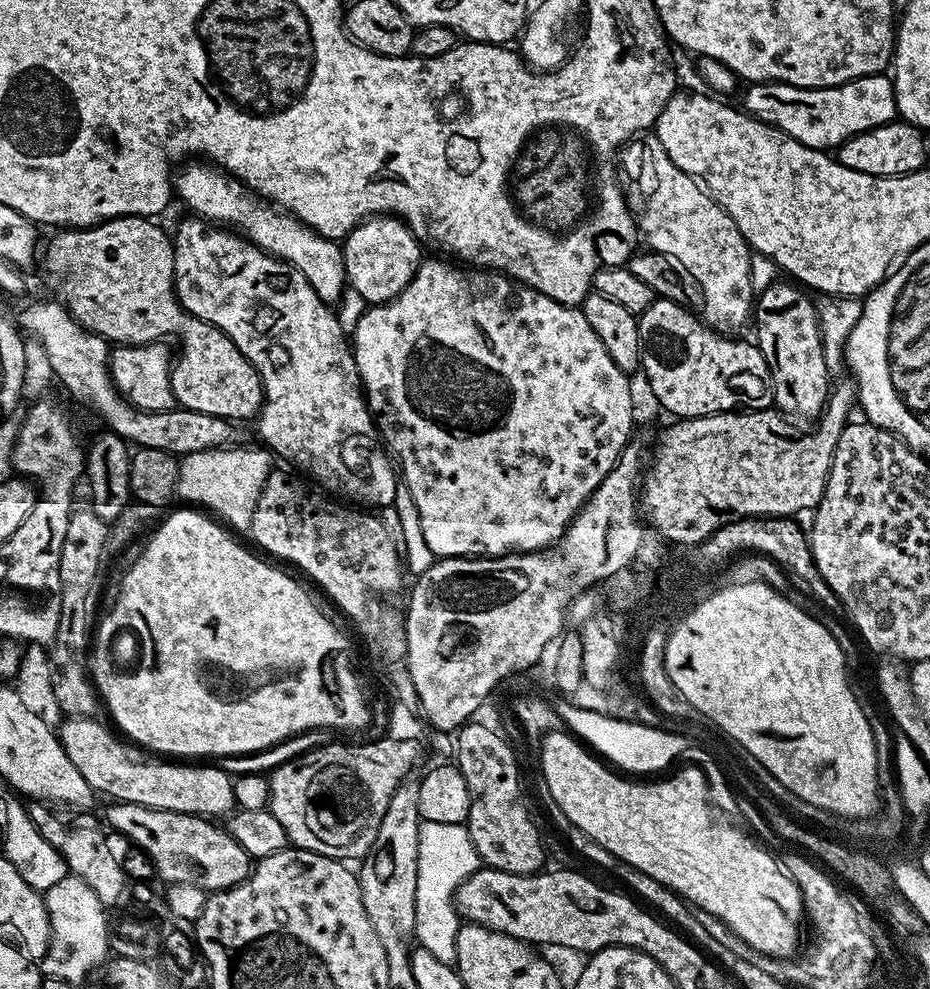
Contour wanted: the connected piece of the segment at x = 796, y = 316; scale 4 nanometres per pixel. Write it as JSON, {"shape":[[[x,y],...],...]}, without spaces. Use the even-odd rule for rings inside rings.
{"shape":[[[792,282],[787,283],[771,284],[766,291],[755,297],[754,340],[770,370],[775,407],[793,417],[816,418],[823,412],[830,391],[830,373],[820,337],[820,317],[816,314],[814,300],[811,300],[813,297],[803,287]]]}

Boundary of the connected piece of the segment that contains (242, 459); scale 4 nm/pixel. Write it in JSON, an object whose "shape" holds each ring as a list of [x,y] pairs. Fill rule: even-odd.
{"shape":[[[257,446],[257,448],[240,447],[211,448],[183,457],[179,461],[180,473],[176,478],[175,495],[189,500],[192,503],[189,505],[199,506],[209,513],[217,512],[217,514],[212,514],[219,517],[225,525],[233,524],[236,528],[248,530],[252,527],[252,515],[258,494],[269,472],[273,471],[274,457],[263,446]]]}

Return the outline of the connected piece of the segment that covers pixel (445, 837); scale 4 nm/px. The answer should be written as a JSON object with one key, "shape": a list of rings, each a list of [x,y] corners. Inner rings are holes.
{"shape":[[[425,820],[421,823],[420,833],[418,834],[418,890],[416,891],[416,931],[414,933],[414,940],[419,947],[430,950],[430,954],[434,954],[434,958],[438,958],[438,962],[451,965],[455,965],[456,963],[456,932],[460,929],[462,923],[460,917],[456,915],[456,905],[454,903],[456,888],[467,878],[467,876],[474,874],[476,869],[481,867],[481,864],[482,861],[480,856],[476,853],[476,848],[472,844],[472,839],[465,825],[447,824],[446,822],[430,822],[429,820]]]}

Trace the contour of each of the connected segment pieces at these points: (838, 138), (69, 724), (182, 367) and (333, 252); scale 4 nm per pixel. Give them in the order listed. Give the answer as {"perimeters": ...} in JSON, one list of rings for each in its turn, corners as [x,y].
{"perimeters":[[[[884,74],[863,76],[833,88],[799,88],[789,84],[769,82],[766,84],[752,84],[749,89],[749,92],[744,96],[744,104],[742,103],[743,111],[764,124],[776,125],[787,136],[802,142],[806,146],[821,150],[835,149],[844,141],[849,140],[850,137],[857,136],[859,132],[868,132],[871,128],[889,124],[898,116],[894,86],[891,79]]],[[[69,716],[63,721],[65,724],[58,728],[60,745],[62,750],[66,750],[66,758],[74,762],[78,774],[86,778],[93,793],[112,796],[108,798],[122,804],[185,812],[205,818],[227,817],[237,807],[233,777],[228,777],[222,769],[191,768],[188,762],[151,764],[148,760],[131,760],[127,750],[116,741],[117,733],[98,721],[90,716]]],[[[120,216],[117,220],[106,220],[102,224],[93,224],[90,228],[77,228],[75,230],[60,230],[55,233],[56,237],[49,242],[48,245],[43,245],[42,260],[44,256],[44,280],[48,283],[48,288],[51,295],[54,297],[57,304],[63,304],[68,312],[76,319],[79,324],[88,332],[93,332],[101,336],[103,340],[107,340],[116,346],[131,346],[134,344],[155,344],[163,341],[164,336],[177,336],[180,339],[180,357],[175,357],[172,365],[172,392],[176,395],[176,403],[181,408],[189,408],[195,412],[202,414],[210,414],[217,416],[223,420],[231,420],[240,422],[239,420],[248,420],[259,413],[261,406],[264,405],[264,383],[260,380],[258,370],[254,370],[254,366],[244,355],[238,350],[238,346],[234,346],[234,342],[226,334],[222,334],[222,330],[218,330],[212,324],[208,324],[204,320],[192,316],[189,312],[185,312],[176,298],[176,289],[174,281],[174,254],[176,249],[173,241],[156,225],[151,219],[142,216]]],[[[192,162],[189,164],[192,165],[189,168],[181,167],[174,176],[175,195],[178,200],[180,196],[181,202],[192,211],[189,213],[195,214],[213,225],[227,226],[239,235],[251,240],[256,247],[264,252],[269,252],[271,256],[276,256],[279,260],[285,260],[290,266],[294,266],[294,270],[298,270],[302,274],[302,278],[306,278],[306,282],[310,282],[314,294],[318,294],[318,298],[322,298],[324,304],[336,306],[336,303],[340,300],[340,295],[346,292],[348,282],[344,269],[344,249],[337,241],[327,240],[324,236],[316,233],[313,228],[309,228],[307,224],[296,219],[295,216],[273,206],[271,203],[261,202],[256,193],[249,190],[245,184],[241,184],[239,180],[229,176],[227,172],[211,163]]]]}

